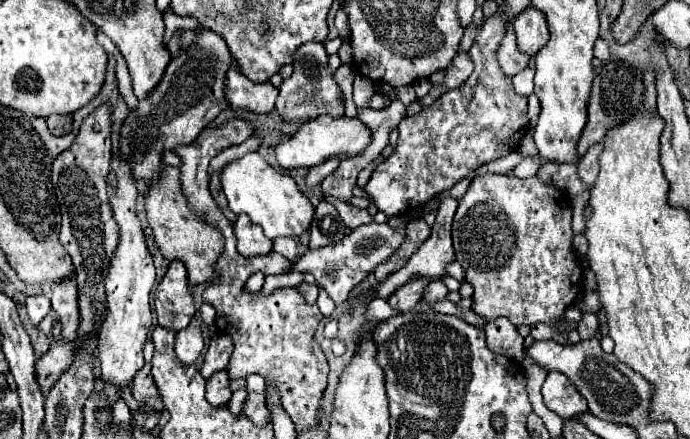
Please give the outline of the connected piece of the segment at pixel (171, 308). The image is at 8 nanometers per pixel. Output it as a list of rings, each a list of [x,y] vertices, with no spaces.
[[[171,261],[165,277],[155,291],[157,323],[165,329],[181,331],[195,315],[191,289],[187,285],[187,269],[181,261]]]

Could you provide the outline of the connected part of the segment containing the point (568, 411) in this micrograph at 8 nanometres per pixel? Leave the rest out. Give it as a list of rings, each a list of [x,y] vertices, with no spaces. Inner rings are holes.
[[[559,371],[547,373],[547,379],[543,383],[541,393],[543,393],[545,405],[563,419],[569,419],[577,413],[587,411],[587,401],[573,387],[573,383]]]

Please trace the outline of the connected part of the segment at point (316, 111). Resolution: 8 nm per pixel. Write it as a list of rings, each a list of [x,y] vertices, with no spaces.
[[[305,43],[297,49],[295,53],[295,63],[293,63],[293,75],[283,81],[277,97],[275,111],[279,113],[281,119],[285,121],[309,121],[321,115],[329,117],[343,117],[345,115],[345,101],[343,101],[343,91],[337,85],[333,71],[329,69],[329,55],[323,47],[323,43]]]

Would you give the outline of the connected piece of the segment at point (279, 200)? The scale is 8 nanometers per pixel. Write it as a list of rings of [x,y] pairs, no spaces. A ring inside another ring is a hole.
[[[247,153],[243,159],[227,163],[221,169],[221,185],[223,193],[229,197],[229,209],[235,215],[247,213],[253,223],[263,227],[269,239],[297,237],[309,227],[313,219],[313,205],[297,189],[295,181],[289,175],[273,169],[259,153]]]

